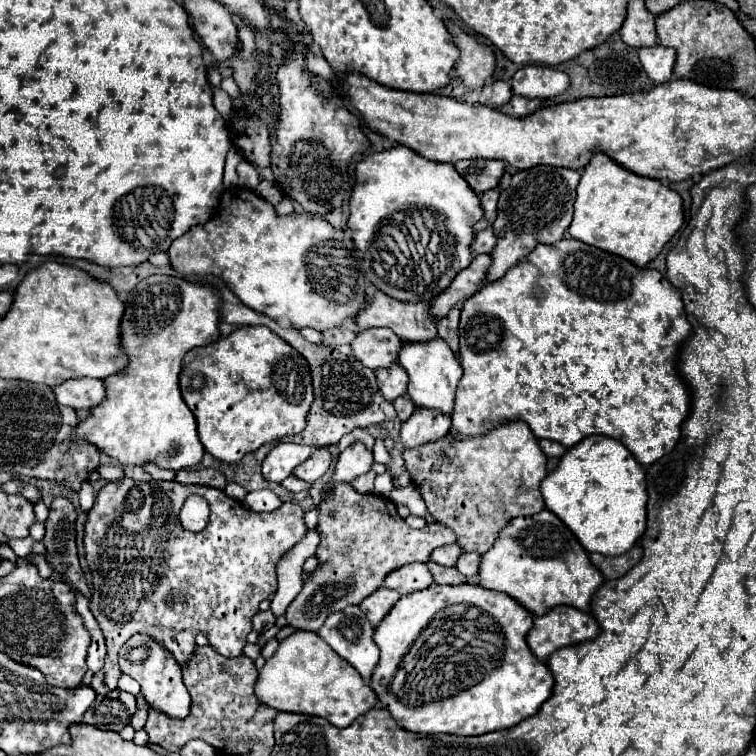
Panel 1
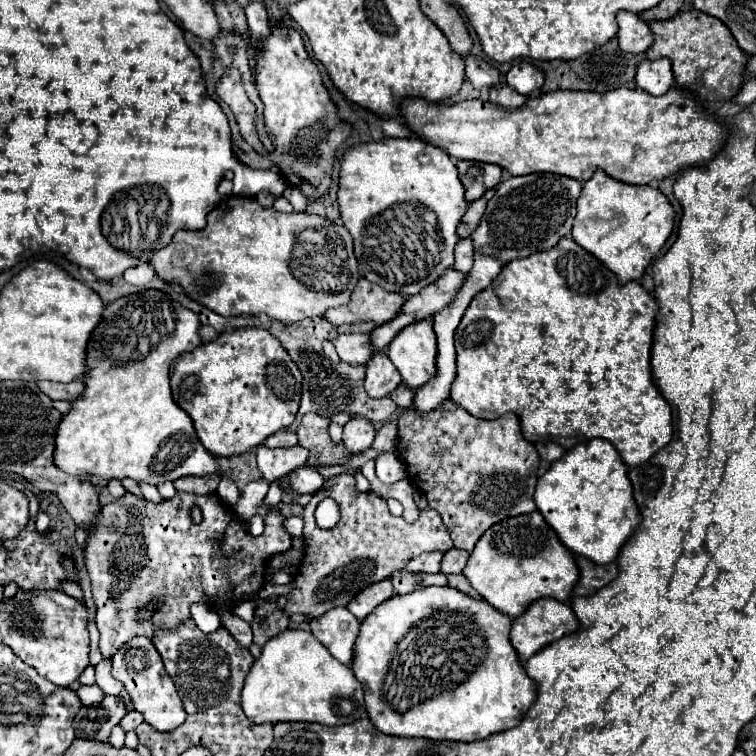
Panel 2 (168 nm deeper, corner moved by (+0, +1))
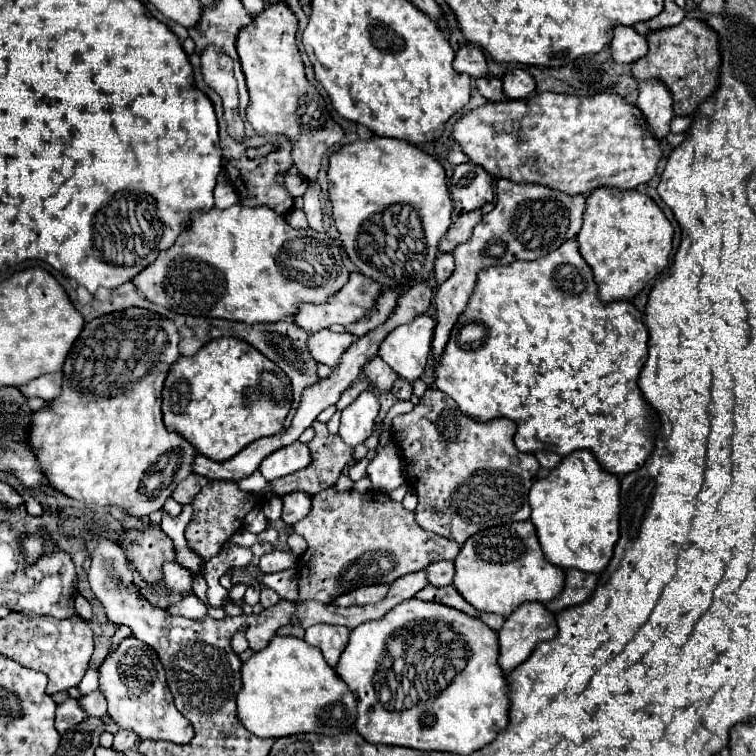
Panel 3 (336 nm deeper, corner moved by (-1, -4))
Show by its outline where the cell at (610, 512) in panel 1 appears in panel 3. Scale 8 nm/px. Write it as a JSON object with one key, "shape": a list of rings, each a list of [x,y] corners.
{"shape":[[[588,449],[566,455],[548,477],[532,485],[528,493],[532,507],[530,521],[536,527],[538,541],[550,563],[588,573],[602,573],[606,569],[620,537],[618,485],[620,479],[608,473]]]}

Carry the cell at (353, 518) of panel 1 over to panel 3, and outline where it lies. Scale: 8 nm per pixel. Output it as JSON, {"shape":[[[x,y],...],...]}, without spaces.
{"shape":[[[328,487],[312,497],[312,511],[308,517],[298,521],[294,525],[294,531],[302,535],[308,543],[308,549],[302,553],[298,561],[298,601],[320,601],[330,605],[340,595],[350,593],[358,587],[366,585],[378,585],[378,583],[392,583],[402,575],[426,569],[434,561],[442,559],[454,559],[460,551],[460,545],[456,541],[444,539],[440,535],[434,535],[426,529],[422,529],[416,519],[414,511],[404,509],[402,503],[394,503],[386,493],[382,491],[336,491],[334,487]]]}

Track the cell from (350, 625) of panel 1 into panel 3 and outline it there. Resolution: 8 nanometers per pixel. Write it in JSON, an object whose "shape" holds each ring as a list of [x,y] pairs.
{"shape":[[[320,623],[320,625],[314,625],[314,627],[306,629],[304,641],[314,645],[314,647],[320,647],[326,663],[330,667],[336,667],[342,651],[348,645],[348,635],[350,635],[350,629],[344,627],[344,625]]]}

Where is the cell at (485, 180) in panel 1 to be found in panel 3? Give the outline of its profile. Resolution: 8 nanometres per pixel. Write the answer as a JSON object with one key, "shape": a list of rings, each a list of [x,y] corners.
{"shape":[[[462,163],[450,177],[450,195],[456,213],[480,209],[494,197],[494,177],[480,165]]]}

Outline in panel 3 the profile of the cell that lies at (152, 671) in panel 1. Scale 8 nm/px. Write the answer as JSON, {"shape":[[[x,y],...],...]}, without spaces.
{"shape":[[[136,637],[124,639],[112,657],[100,665],[100,691],[106,695],[108,713],[122,729],[132,729],[140,739],[164,739],[172,743],[188,743],[194,735],[190,721],[176,709],[172,693],[166,685],[164,667],[146,643]]]}

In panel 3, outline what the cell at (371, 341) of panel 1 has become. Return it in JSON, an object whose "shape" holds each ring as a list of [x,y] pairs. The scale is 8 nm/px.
{"shape":[[[318,331],[310,335],[310,353],[316,357],[318,363],[336,367],[342,353],[352,345],[354,337],[350,333],[332,333],[332,331]]]}

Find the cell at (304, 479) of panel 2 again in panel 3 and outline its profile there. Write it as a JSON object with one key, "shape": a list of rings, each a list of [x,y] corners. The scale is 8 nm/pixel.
{"shape":[[[292,491],[282,497],[284,501],[284,511],[282,511],[282,521],[286,525],[294,525],[300,519],[304,519],[310,509],[312,509],[312,497],[304,491]]]}

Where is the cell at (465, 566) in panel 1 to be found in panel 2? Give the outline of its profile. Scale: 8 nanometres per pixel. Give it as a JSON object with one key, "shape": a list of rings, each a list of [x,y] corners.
{"shape":[[[451,548],[449,552],[443,554],[443,560],[441,560],[441,572],[443,572],[443,574],[459,574],[459,572],[465,568],[467,558],[469,558],[469,554],[467,554],[465,550]]]}

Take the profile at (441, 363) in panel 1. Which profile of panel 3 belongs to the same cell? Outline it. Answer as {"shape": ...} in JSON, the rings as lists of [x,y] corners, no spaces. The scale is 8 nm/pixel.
{"shape":[[[418,315],[412,323],[394,329],[380,345],[380,357],[406,381],[416,381],[424,375],[435,321],[430,315]]]}

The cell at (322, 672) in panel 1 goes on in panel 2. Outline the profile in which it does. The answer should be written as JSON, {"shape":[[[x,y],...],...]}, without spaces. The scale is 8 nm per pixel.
{"shape":[[[285,630],[269,640],[245,678],[241,708],[253,724],[319,722],[343,726],[367,716],[363,686],[349,666],[337,662],[311,632]]]}

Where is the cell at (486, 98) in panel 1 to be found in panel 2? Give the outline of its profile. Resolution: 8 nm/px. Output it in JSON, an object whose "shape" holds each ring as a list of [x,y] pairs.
{"shape":[[[465,56],[465,76],[473,84],[473,88],[487,92],[491,86],[499,82],[497,68],[489,66],[485,60],[477,60],[473,56]]]}

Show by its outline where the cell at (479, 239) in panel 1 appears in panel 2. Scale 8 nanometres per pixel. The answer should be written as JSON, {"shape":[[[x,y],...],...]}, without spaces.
{"shape":[[[465,238],[465,240],[459,240],[455,246],[453,270],[467,274],[471,270],[471,266],[473,266],[473,244],[469,238]]]}

